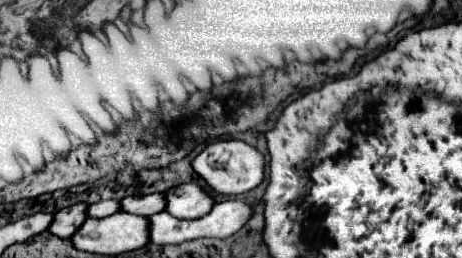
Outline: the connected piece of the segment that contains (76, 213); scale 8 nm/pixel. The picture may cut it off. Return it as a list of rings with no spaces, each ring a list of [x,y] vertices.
[[[78,202],[68,208],[62,208],[60,212],[56,212],[54,222],[50,224],[48,230],[58,238],[70,238],[86,222],[88,218],[86,208],[88,208],[86,202]]]

